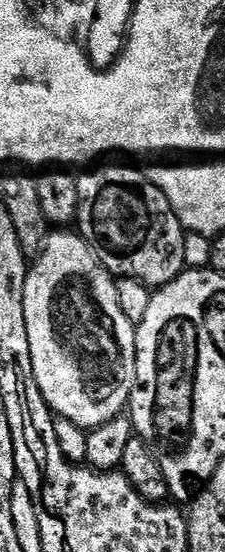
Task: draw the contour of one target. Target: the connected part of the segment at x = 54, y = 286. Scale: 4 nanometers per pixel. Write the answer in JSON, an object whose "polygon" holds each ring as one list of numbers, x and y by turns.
{"polygon":[[76,231,53,232,26,279,26,333,30,335,30,357,38,387,57,418,70,419,85,431,98,429,121,416,129,408,136,386,136,325,122,311,116,282,117,278]]}

